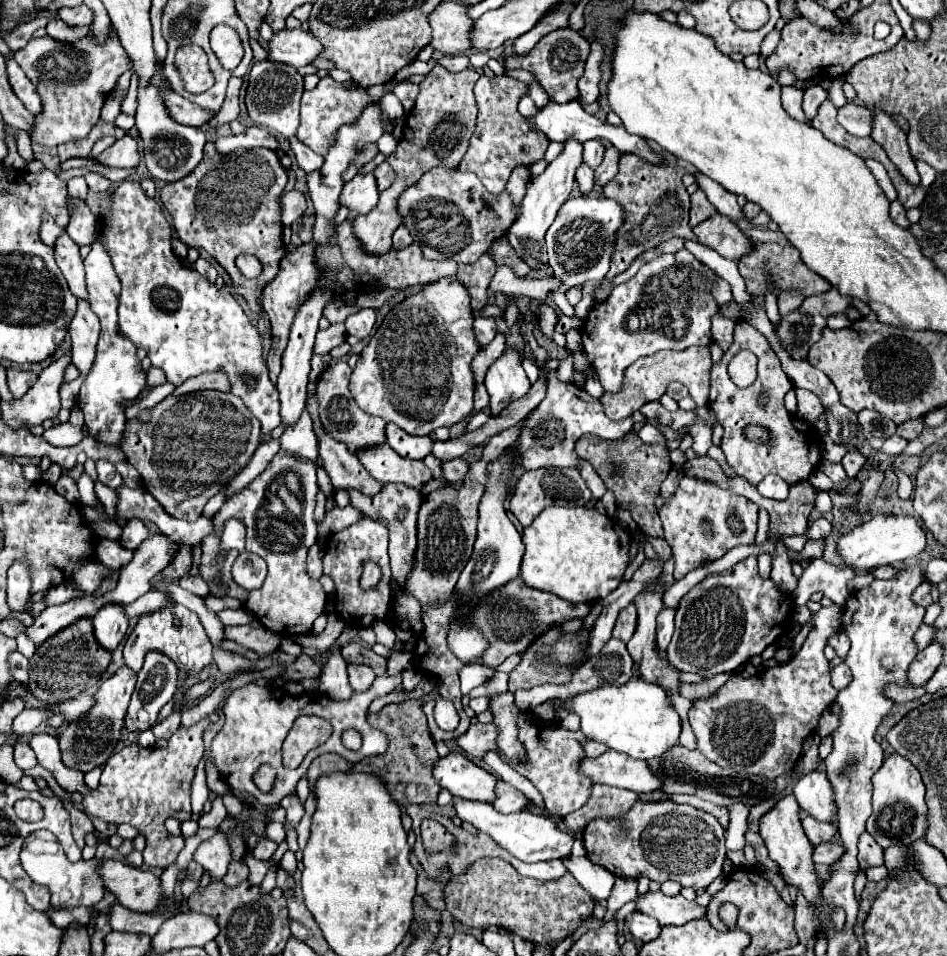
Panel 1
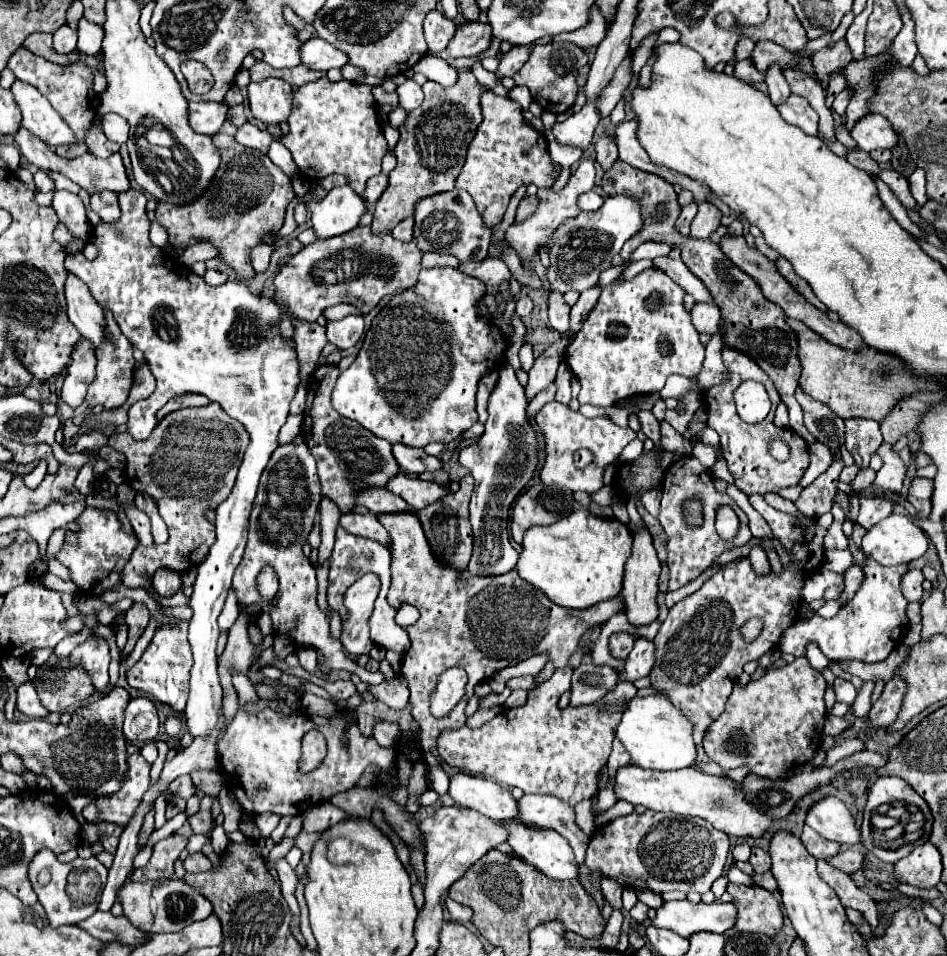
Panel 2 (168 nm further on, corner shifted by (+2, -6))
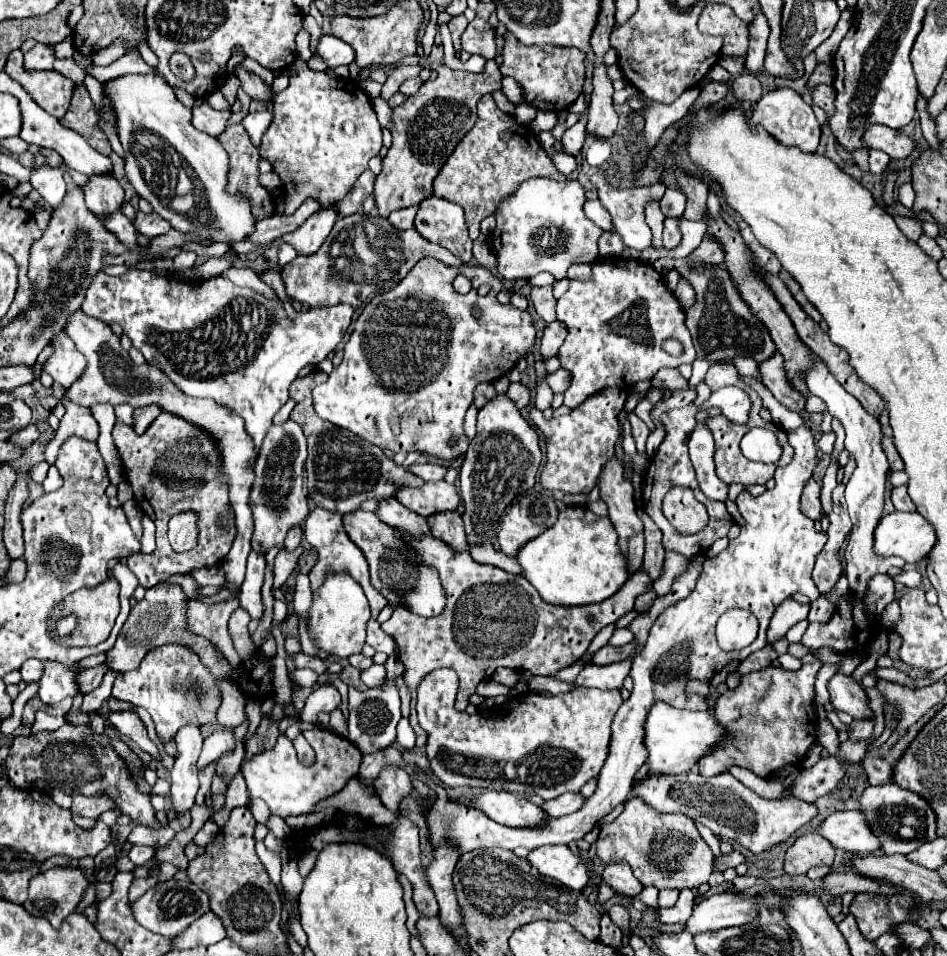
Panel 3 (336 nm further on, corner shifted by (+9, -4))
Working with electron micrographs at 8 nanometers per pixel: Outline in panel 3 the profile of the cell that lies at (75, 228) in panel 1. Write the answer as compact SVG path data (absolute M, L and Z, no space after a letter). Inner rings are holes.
M33 167L29 183L49 205L59 205L67 193L61 167Z

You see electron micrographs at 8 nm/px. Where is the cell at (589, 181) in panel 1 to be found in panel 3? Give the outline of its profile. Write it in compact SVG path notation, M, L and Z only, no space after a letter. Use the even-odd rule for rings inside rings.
M597 199L585 203L585 215L587 215L595 225L599 225L603 231L611 231L611 229L613 229L611 215L607 213L607 209L605 209Z

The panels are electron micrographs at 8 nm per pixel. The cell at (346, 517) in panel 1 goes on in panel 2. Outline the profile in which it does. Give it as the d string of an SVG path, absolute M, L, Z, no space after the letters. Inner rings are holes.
M344 513L340 517L340 527L346 529L346 531L350 531L352 535L360 535L360 537L368 537L368 539L378 539L386 547L390 545L386 529L378 523L376 515L372 515L372 513L366 513L366 515Z

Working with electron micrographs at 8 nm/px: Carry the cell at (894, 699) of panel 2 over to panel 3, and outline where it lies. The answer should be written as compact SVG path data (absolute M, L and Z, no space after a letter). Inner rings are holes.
M853 721L847 727L849 733L849 741L863 741L869 739L873 733L873 721Z

